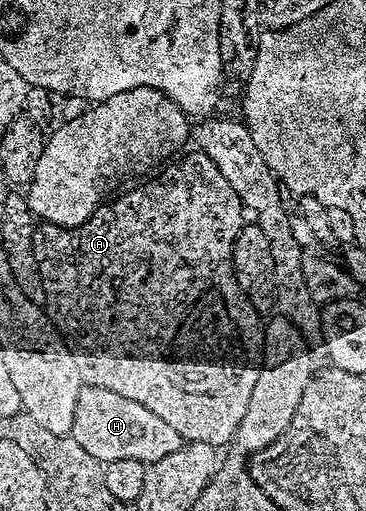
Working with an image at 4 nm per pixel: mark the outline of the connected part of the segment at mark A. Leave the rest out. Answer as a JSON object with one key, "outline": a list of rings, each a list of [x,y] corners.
{"outline":[[[192,151],[192,153],[184,152],[182,155],[176,156],[174,159],[168,160],[166,164],[158,170],[159,173],[152,181],[147,181],[144,185],[139,185],[136,189],[131,189],[128,193],[123,193],[120,197],[104,200],[93,211],[93,215],[89,215],[89,219],[85,219],[85,223],[80,225],[50,225],[48,223],[39,223],[35,226],[35,234],[33,235],[33,255],[37,255],[37,267],[41,271],[41,279],[45,287],[45,312],[50,321],[58,330],[59,336],[66,342],[72,354],[76,357],[77,370],[80,371],[80,379],[83,385],[96,385],[97,387],[105,387],[105,391],[114,391],[117,395],[121,395],[121,399],[133,399],[133,403],[141,403],[141,407],[149,407],[149,411],[153,411],[153,415],[165,419],[165,423],[169,423],[169,427],[177,430],[177,435],[183,437],[184,442],[196,441],[197,443],[209,443],[216,447],[226,446],[228,443],[234,442],[235,434],[239,432],[241,427],[241,419],[245,419],[245,411],[249,411],[251,400],[253,399],[253,387],[257,387],[257,379],[259,378],[259,370],[261,368],[261,358],[265,353],[265,333],[259,329],[260,310],[252,307],[247,296],[241,291],[241,287],[235,278],[233,271],[233,243],[237,239],[237,235],[243,230],[244,223],[242,221],[243,200],[237,195],[237,191],[233,191],[233,187],[229,187],[229,182],[225,180],[225,175],[221,175],[221,171],[217,167],[217,163],[213,163],[213,159],[209,159],[209,155]]]}

